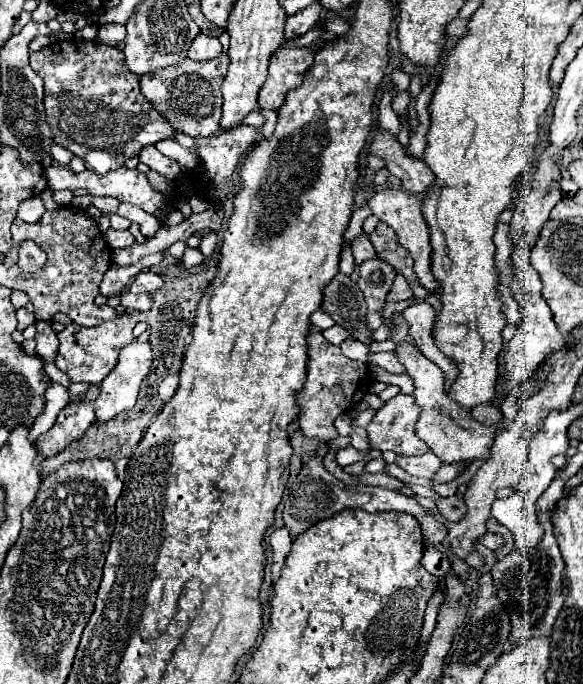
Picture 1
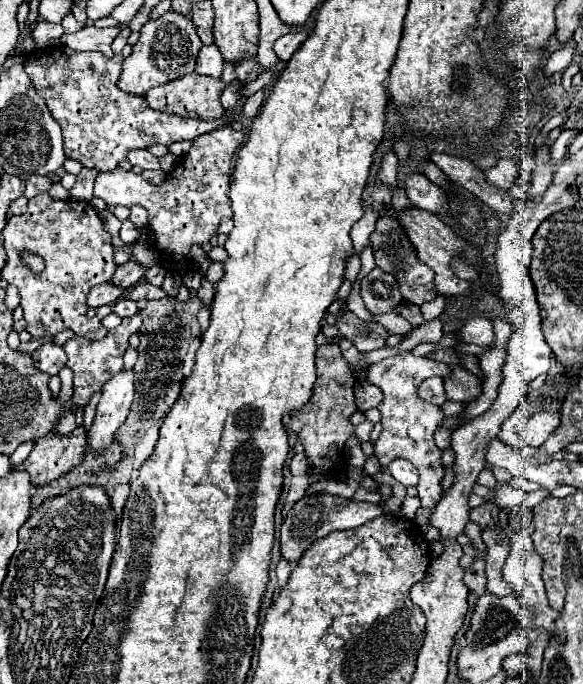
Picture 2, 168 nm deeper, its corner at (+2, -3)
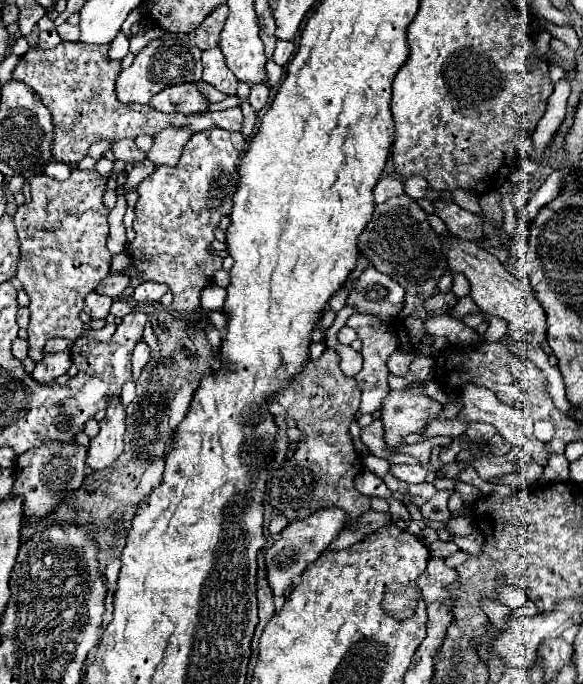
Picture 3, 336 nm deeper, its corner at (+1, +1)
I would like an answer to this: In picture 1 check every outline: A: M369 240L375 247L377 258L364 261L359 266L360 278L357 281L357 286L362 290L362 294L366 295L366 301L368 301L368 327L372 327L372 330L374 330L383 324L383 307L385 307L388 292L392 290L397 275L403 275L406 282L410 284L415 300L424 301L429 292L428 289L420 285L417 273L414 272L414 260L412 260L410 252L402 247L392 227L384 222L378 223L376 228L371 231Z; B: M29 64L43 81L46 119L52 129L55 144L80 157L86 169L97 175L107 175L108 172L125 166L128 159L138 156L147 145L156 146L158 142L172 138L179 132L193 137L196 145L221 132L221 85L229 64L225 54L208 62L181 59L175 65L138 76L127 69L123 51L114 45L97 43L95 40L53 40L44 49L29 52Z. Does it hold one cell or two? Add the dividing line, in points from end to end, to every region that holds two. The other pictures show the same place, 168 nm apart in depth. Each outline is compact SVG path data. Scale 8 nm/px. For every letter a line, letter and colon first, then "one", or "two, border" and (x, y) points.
A: two, border (377, 258), (385, 260), (399, 274)
B: two, border (139, 76), (140, 92), (179, 131)

